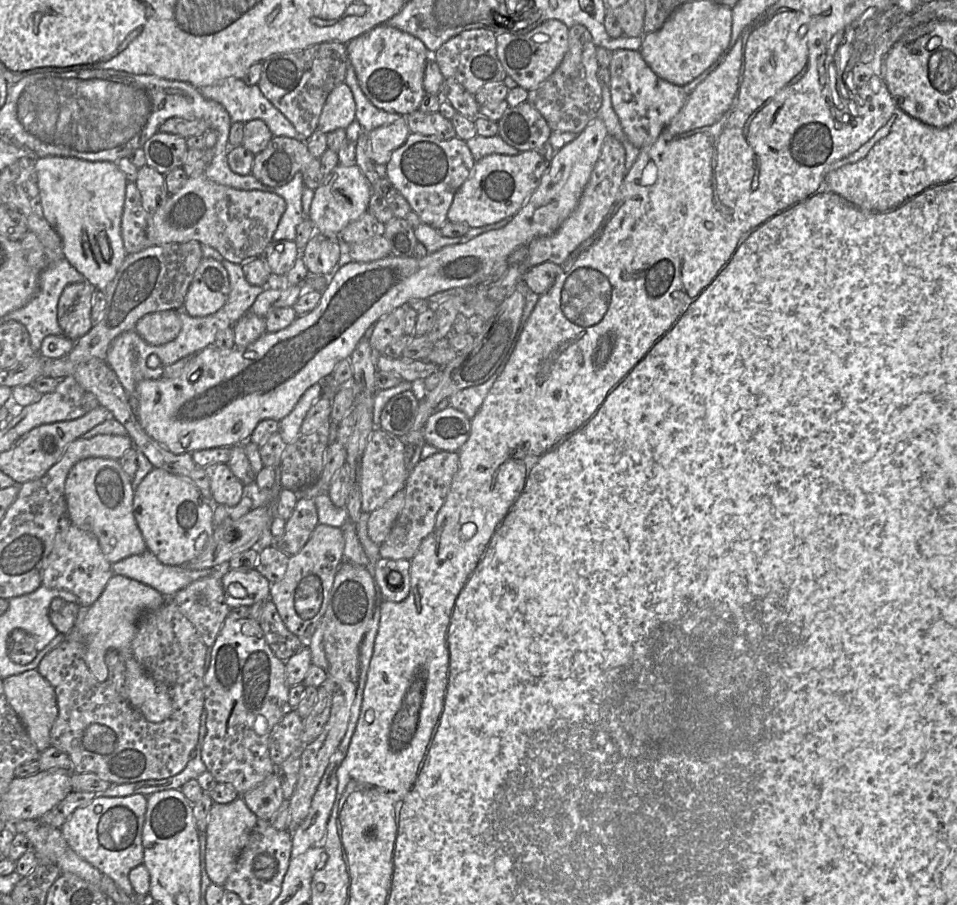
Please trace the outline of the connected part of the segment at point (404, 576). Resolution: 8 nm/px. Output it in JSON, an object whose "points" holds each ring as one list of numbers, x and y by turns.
{"points":[[380,557,374,567,374,579,380,587,383,600,401,602,410,592,410,560]]}

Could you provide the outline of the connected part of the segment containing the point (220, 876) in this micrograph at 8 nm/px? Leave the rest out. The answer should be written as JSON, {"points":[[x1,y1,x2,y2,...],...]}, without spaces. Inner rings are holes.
{"points":[[242,797,228,804,213,802,207,821,205,868,212,883,223,886,235,868,237,858,257,824,257,816,247,807]]}

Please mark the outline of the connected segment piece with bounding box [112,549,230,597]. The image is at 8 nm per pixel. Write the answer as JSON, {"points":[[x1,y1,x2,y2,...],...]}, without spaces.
{"points":[[148,549,142,554,129,556,112,564,113,575,122,575,150,586,164,597,172,597,192,582,205,577,221,579,229,570,229,563,202,570,164,565]]}

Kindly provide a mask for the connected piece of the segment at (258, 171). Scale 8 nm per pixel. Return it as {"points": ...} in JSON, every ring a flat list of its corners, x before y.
{"points":[[273,136,267,147,255,155,251,174,267,186,280,187,290,182,298,172,302,173,304,186,312,190,319,187,324,179,320,159,309,152,305,141]]}

